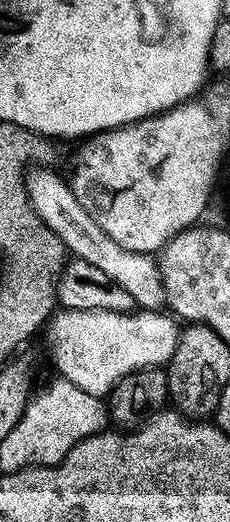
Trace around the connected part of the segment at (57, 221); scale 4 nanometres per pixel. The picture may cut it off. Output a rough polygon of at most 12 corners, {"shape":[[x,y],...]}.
{"shape":[[48,169],[25,176],[31,207],[73,257],[141,310],[165,305],[159,264],[122,249]]}

